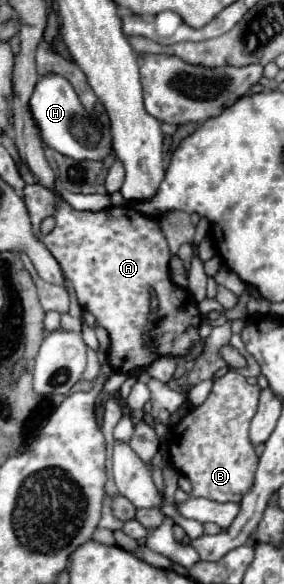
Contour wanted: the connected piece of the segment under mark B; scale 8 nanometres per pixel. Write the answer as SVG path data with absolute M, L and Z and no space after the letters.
M229 370L225 376L217 378L213 382L213 388L207 396L207 400L191 408L185 418L181 418L175 426L171 426L171 440L169 440L169 460L177 472L189 478L193 490L191 496L203 496L215 502L241 502L243 494L251 488L251 482L255 478L257 470L257 454L255 448L249 440L249 424L251 418L257 412L257 402L259 402L259 386L247 384L245 376L241 376L235 370Z

